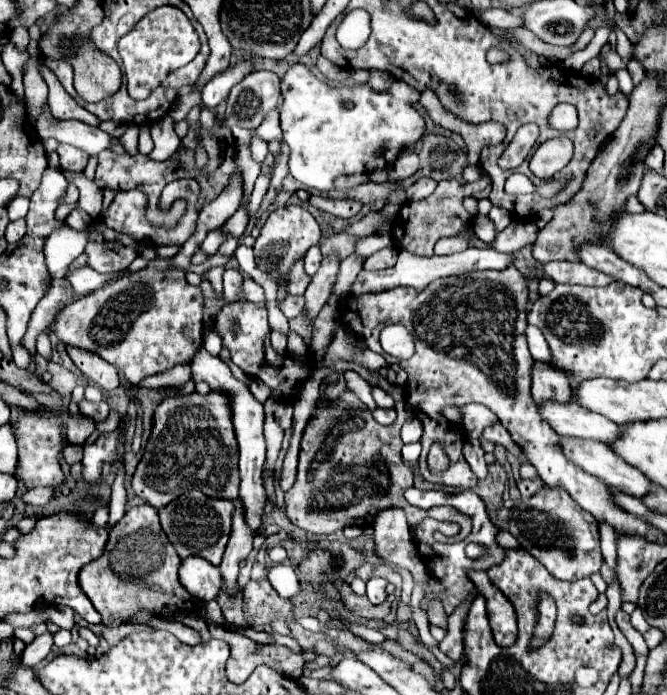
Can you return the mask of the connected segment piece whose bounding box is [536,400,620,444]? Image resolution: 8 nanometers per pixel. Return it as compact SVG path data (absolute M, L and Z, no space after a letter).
M544 400L536 404L536 410L540 418L544 418L560 436L578 436L608 444L620 434L620 428L612 420L602 414L588 412L576 402L558 404L556 400Z

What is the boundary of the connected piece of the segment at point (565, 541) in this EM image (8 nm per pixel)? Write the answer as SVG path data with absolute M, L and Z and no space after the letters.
M542 488L532 498L522 502L512 510L510 534L526 548L536 560L544 564L544 568L558 580L580 580L600 572L604 562L600 552L600 530L598 520L592 518L586 510L580 510L576 502L572 502L570 494L560 488Z

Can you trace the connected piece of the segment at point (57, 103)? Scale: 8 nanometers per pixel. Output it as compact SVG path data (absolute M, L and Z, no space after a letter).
M38 58L38 70L42 74L42 78L46 80L48 88L50 88L50 96L48 96L48 106L50 106L50 112L54 118L60 118L60 120L66 120L66 118L72 118L72 120L80 120L84 124L90 124L90 126L98 126L100 120L90 114L88 110L84 110L82 106L78 106L68 94L66 90L60 86L58 78L52 74L52 70L48 70L48 66L44 66L44 58Z

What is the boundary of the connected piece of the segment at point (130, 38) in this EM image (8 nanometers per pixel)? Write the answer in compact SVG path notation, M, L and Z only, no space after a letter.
M160 6L146 14L124 38L120 38L118 50L128 78L128 94L150 94L172 70L188 64L196 56L198 36L184 12L174 6Z

